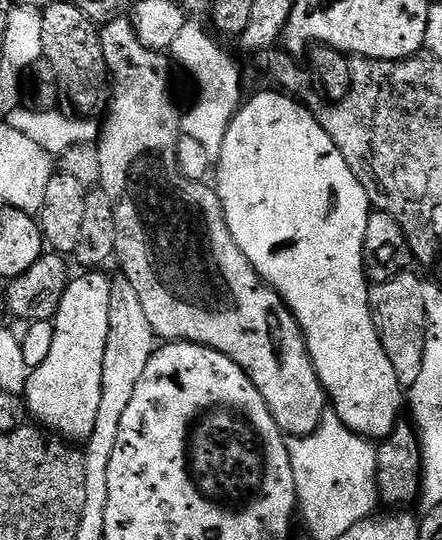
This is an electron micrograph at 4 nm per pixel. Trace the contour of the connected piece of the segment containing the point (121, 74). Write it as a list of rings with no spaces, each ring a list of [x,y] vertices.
[[[115,16],[109,19],[100,30],[106,73],[112,83],[112,97],[109,99],[108,109],[104,114],[106,123],[101,123],[100,133],[96,141],[100,158],[100,188],[110,197],[114,205],[114,215],[116,216],[116,248],[114,252],[116,262],[122,265],[121,277],[126,278],[128,284],[132,284],[132,288],[136,288],[136,296],[140,296],[140,305],[144,308],[144,316],[148,316],[148,324],[152,324],[152,332],[159,339],[166,342],[195,342],[228,356],[228,360],[240,364],[240,368],[246,373],[248,380],[252,380],[252,384],[256,384],[256,392],[260,392],[260,396],[264,396],[264,404],[268,404],[268,412],[272,412],[272,416],[278,427],[282,429],[283,434],[290,438],[308,436],[322,423],[322,417],[328,408],[328,399],[326,390],[320,384],[320,380],[316,376],[316,368],[310,359],[310,353],[306,347],[306,336],[303,334],[298,321],[295,320],[292,311],[287,308],[285,300],[273,288],[263,282],[256,272],[256,268],[252,268],[248,256],[244,256],[244,252],[240,252],[240,244],[236,244],[236,240],[232,240],[232,232],[226,223],[224,208],[222,201],[218,199],[217,189],[206,182],[188,180],[188,176],[184,176],[184,172],[180,172],[176,148],[178,141],[184,137],[184,114],[181,109],[178,111],[178,106],[174,103],[174,94],[170,91],[171,63],[165,53],[149,50],[147,46],[143,46],[142,41],[136,36],[133,21],[129,17],[122,17]]]

